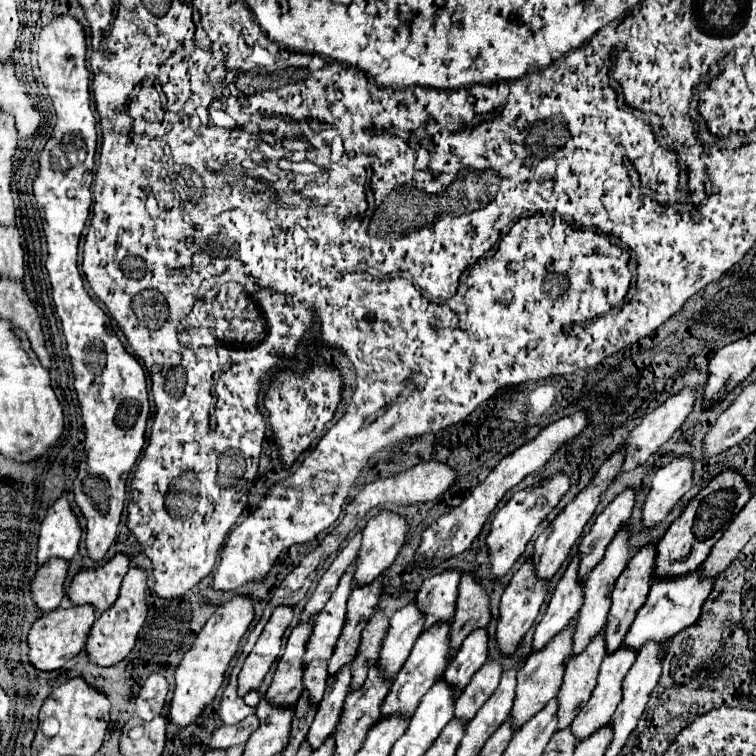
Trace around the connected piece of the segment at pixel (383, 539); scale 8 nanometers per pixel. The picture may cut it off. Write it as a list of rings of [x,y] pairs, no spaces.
[[[386,510],[368,520],[362,530],[362,546],[358,550],[358,564],[354,572],[356,586],[370,584],[394,562],[404,544],[406,532],[406,520]]]

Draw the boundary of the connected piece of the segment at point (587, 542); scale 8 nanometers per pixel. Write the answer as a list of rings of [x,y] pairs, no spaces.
[[[626,488],[624,492],[620,492],[606,508],[604,512],[596,518],[594,526],[590,528],[590,532],[582,538],[580,548],[578,548],[578,580],[584,580],[588,576],[588,572],[592,572],[592,568],[604,558],[604,552],[608,548],[608,544],[612,542],[612,538],[616,536],[616,532],[628,522],[630,512],[634,508],[634,490]]]

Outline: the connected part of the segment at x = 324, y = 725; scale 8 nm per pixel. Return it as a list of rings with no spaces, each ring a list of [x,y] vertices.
[[[344,666],[334,678],[328,680],[324,698],[318,704],[314,722],[306,734],[306,742],[310,744],[312,750],[318,750],[324,744],[324,740],[334,732],[348,690],[350,690],[350,666]]]

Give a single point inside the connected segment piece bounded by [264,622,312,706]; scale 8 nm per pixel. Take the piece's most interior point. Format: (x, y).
(286, 687)

